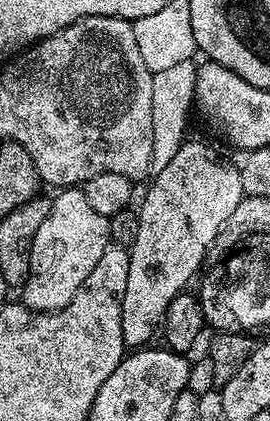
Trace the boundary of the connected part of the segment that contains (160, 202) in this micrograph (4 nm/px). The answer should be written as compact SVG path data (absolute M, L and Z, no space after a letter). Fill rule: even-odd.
M185 140L175 156L168 161L167 168L156 171L152 178L153 183L137 210L139 236L135 236L132 246L128 247L127 288L123 292L123 340L129 348L144 347L153 329L162 325L171 300L175 300L175 296L188 287L185 285L189 277L200 268L201 262L206 261L206 254L215 236L246 196L240 180L240 169L217 158L216 152L205 142Z

